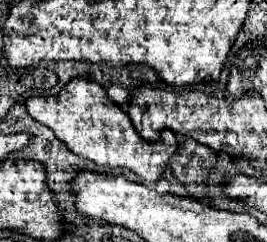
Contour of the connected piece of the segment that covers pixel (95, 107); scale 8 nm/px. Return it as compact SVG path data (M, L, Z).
M72 78L70 88L62 90L58 96L28 98L26 110L34 120L48 126L56 138L68 146L68 150L96 162L98 166L128 168L144 180L160 180L162 166L168 166L170 156L178 148L178 138L174 132L164 132L164 138L156 144L140 140L128 114L108 98L106 90L98 82L86 78Z

